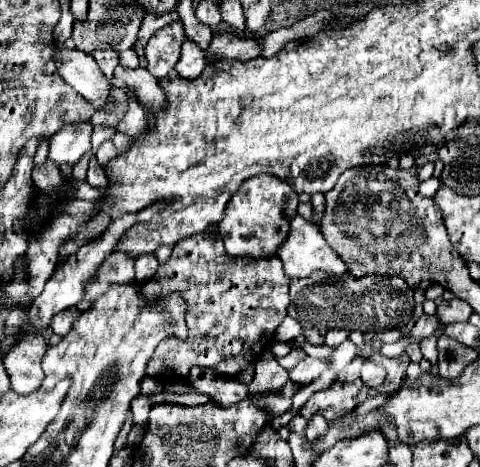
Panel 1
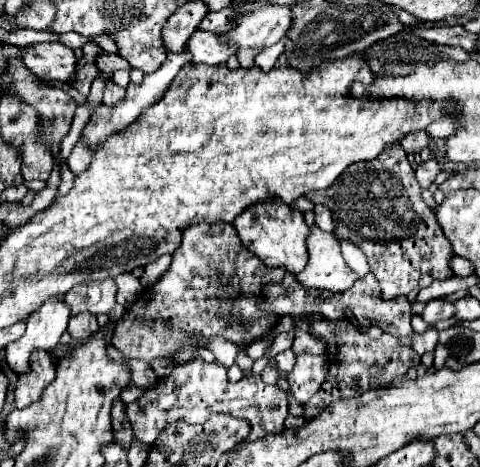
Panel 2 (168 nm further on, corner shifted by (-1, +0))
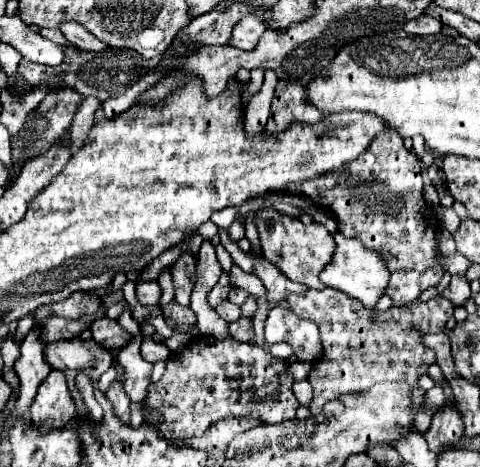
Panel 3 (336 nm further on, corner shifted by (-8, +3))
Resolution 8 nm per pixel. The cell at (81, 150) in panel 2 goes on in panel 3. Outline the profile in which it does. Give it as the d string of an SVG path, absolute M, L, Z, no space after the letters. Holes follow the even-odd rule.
M84 98L84 100L80 102L80 106L78 106L78 110L76 110L76 116L74 116L74 120L72 120L72 126L70 126L70 128L74 128L74 132L76 132L76 136L72 136L72 144L74 144L76 148L84 142L84 138L86 138L88 132L90 132L90 128L94 126L94 112L96 112L100 106L102 106L102 102L100 102L98 98Z

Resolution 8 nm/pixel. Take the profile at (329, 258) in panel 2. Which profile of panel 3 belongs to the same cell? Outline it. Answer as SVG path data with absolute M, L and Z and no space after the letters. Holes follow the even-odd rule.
M336 234L334 240L336 240L336 252L334 252L330 264L320 274L320 280L330 288L342 290L348 296L360 300L366 308L374 308L376 302L382 298L382 294L388 286L388 280L390 280L390 270L386 266L384 256L380 256L380 252L366 248L356 238L346 238L342 234Z

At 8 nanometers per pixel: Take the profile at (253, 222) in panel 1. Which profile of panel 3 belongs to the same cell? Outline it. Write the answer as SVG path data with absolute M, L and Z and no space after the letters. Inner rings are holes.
M288 216L288 232L282 222L274 220L256 220L256 228L260 234L260 246L264 252L264 258L270 260L282 274L286 274L290 280L306 284L308 288L322 290L326 288L320 280L320 272L324 266L332 260L332 254L336 250L336 242L330 236L330 232L320 224L308 224L304 226L298 218Z

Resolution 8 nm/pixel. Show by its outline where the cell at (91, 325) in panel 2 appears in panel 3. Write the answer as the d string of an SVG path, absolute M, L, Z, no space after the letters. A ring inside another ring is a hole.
M102 316L102 318L96 318L92 324L90 324L90 330L92 330L92 338L102 344L104 348L114 348L114 350L120 350L124 346L128 346L134 336L130 332L126 332L116 320L108 318L108 316Z

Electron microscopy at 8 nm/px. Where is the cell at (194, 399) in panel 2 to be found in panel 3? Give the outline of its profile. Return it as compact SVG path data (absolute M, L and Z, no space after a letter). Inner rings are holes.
M198 334L188 342L188 346L182 352L174 354L168 360L164 376L156 384L148 386L148 394L144 398L144 410L158 410L164 414L164 424L158 430L160 434L164 434L164 438L168 438L170 444L188 444L192 438L202 436L206 428L210 428L214 422L236 414L260 418L264 424L276 424L294 418L300 404L292 394L292 384L294 376L290 372L288 360L276 358L256 344L238 342L232 336L220 340L214 336Z

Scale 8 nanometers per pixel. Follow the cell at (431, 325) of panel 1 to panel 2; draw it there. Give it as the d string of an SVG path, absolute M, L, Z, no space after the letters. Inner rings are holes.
M433 299L433 301L427 303L427 307L425 307L421 317L423 317L425 323L437 323L441 319L451 319L453 315L455 315L453 303L443 303L443 301Z

